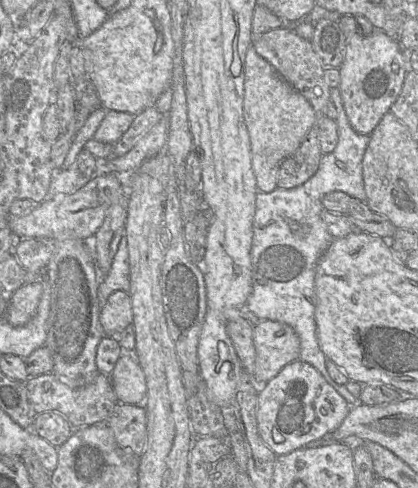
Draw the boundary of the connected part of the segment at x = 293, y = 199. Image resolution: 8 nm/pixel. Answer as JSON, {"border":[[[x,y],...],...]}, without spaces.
{"border":[[[339,88],[330,89],[330,99],[338,113],[334,120],[338,129],[338,143],[333,152],[322,155],[318,170],[302,185],[291,189],[277,187],[272,192],[258,191],[256,194],[250,253],[252,291],[245,307],[260,320],[278,321],[292,327],[300,340],[299,360],[316,368],[348,403],[356,406],[358,399],[347,390],[346,385],[337,384],[327,370],[327,358],[317,338],[314,282],[317,263],[334,240],[322,220],[322,199],[328,193],[340,191],[366,202],[362,161],[370,135],[359,134],[351,127]]]}

